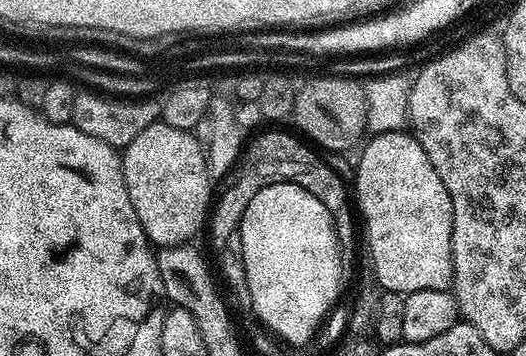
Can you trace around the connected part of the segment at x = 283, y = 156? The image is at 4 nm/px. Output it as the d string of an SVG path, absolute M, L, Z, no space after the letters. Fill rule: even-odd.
M262 133L255 139L254 145L247 144L240 161L242 174L238 181L242 185L250 185L249 187L272 181L291 181L304 187L304 191L312 191L312 195L316 195L316 199L324 203L334 221L334 230L338 232L338 243L343 254L350 255L354 249L354 225L350 222L350 209L346 206L347 182L345 185L338 178L337 171L332 166L325 165L317 157L319 154L301 136L291 133Z

